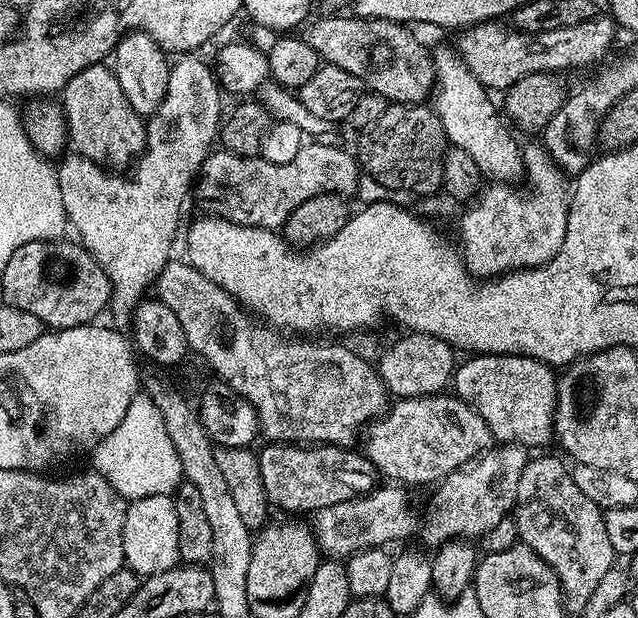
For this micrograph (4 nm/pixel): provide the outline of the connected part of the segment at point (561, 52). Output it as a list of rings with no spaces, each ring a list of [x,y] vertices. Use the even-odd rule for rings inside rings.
[[[597,16],[593,20],[585,20],[585,24],[573,24],[573,28],[553,28],[549,32],[536,34],[529,34],[525,30],[512,28],[510,25],[502,26],[503,24],[499,20],[478,22],[476,26],[466,27],[458,35],[458,38],[460,37],[459,46],[457,45],[459,57],[471,69],[473,76],[477,76],[477,80],[481,80],[481,84],[491,92],[496,92],[495,90],[506,92],[513,84],[517,84],[517,80],[530,74],[550,74],[573,70],[577,66],[591,66],[610,52],[611,45],[615,42],[615,30],[617,31],[617,23],[610,16],[604,16],[604,18]]]

